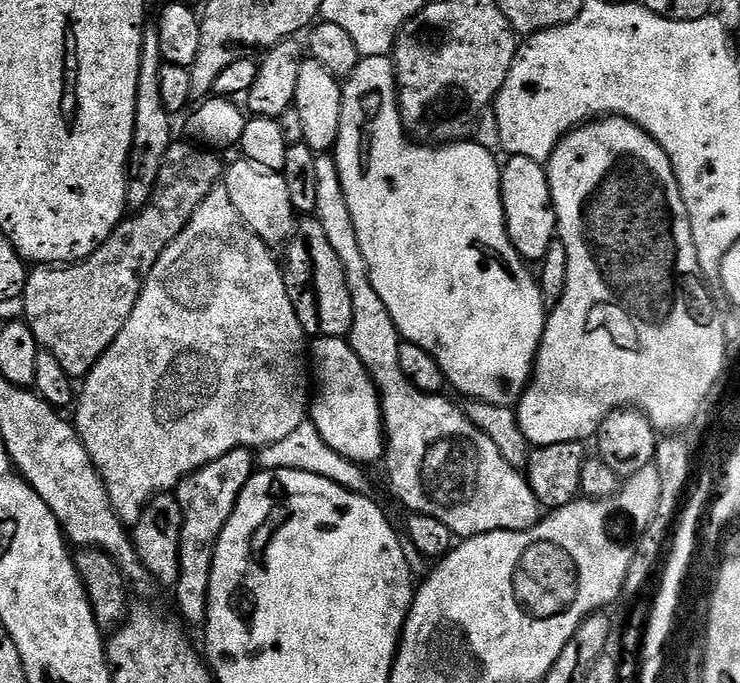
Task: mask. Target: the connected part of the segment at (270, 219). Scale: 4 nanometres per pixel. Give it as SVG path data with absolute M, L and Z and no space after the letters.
M237 158L233 164L227 165L222 186L230 194L230 202L234 202L240 221L264 244L283 245L291 237L298 223L298 213L290 202L290 190L286 190L283 172L270 170L270 166L261 166L259 162Z

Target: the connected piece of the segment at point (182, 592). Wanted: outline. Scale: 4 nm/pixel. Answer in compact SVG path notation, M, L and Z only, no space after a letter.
M249 449L230 450L222 458L202 466L190 476L184 477L174 495L182 510L182 542L180 543L180 569L174 589L179 619L185 625L203 625L208 618L208 591L210 570L214 562L214 550L234 506L250 478L257 471L258 460Z

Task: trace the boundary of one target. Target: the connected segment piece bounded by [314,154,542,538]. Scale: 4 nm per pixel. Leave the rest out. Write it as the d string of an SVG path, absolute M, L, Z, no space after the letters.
M317 155L314 167L317 168L318 181L318 206L314 219L322 226L322 230L326 230L326 239L334 254L338 254L342 270L346 270L346 286L350 286L350 302L354 302L354 322L346 339L376 383L376 391L380 394L380 408L384 411L388 484L392 487L393 494L408 507L409 513L430 514L430 518L438 518L438 522L450 526L453 537L456 538L481 536L491 532L521 532L533 528L542 519L542 509L530 490L525 473L510 466L510 462L502 458L498 446L494 446L494 442L490 442L490 438L482 434L482 430L474 427L470 418L447 400L447 395L418 390L402 374L402 366L398 366L402 337L394 326L394 318L390 318L390 310L386 310L386 302L378 298L378 290L374 290L370 282L370 270L366 266L362 246L358 246L358 230L354 230L350 206L346 206L346 194L342 190L342 178L338 174L335 155Z

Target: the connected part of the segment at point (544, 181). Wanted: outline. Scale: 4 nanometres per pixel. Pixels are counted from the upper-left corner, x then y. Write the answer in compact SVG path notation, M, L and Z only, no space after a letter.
M508 156L505 161L500 169L500 193L504 203L508 237L514 250L525 262L540 260L551 250L552 240L554 244L558 236L548 173L545 165L530 158Z

